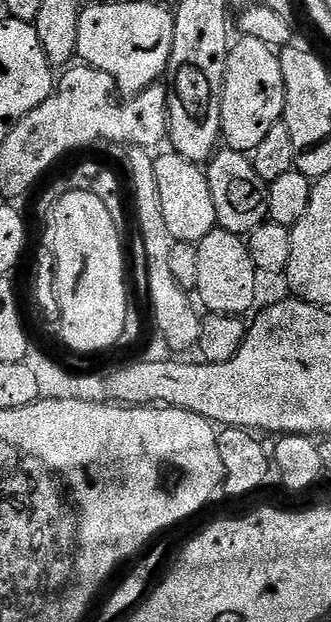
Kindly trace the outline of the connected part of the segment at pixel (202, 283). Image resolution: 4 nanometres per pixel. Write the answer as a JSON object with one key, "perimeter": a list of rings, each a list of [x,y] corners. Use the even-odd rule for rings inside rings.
{"perimeter":[[[217,226],[196,245],[196,253],[198,254],[198,282],[194,292],[198,300],[198,295],[200,295],[205,313],[240,318],[244,316],[243,312],[250,311],[251,313],[257,307],[256,279],[258,279],[258,273],[250,258],[250,250],[245,237],[235,236],[227,232],[225,228]]]}

